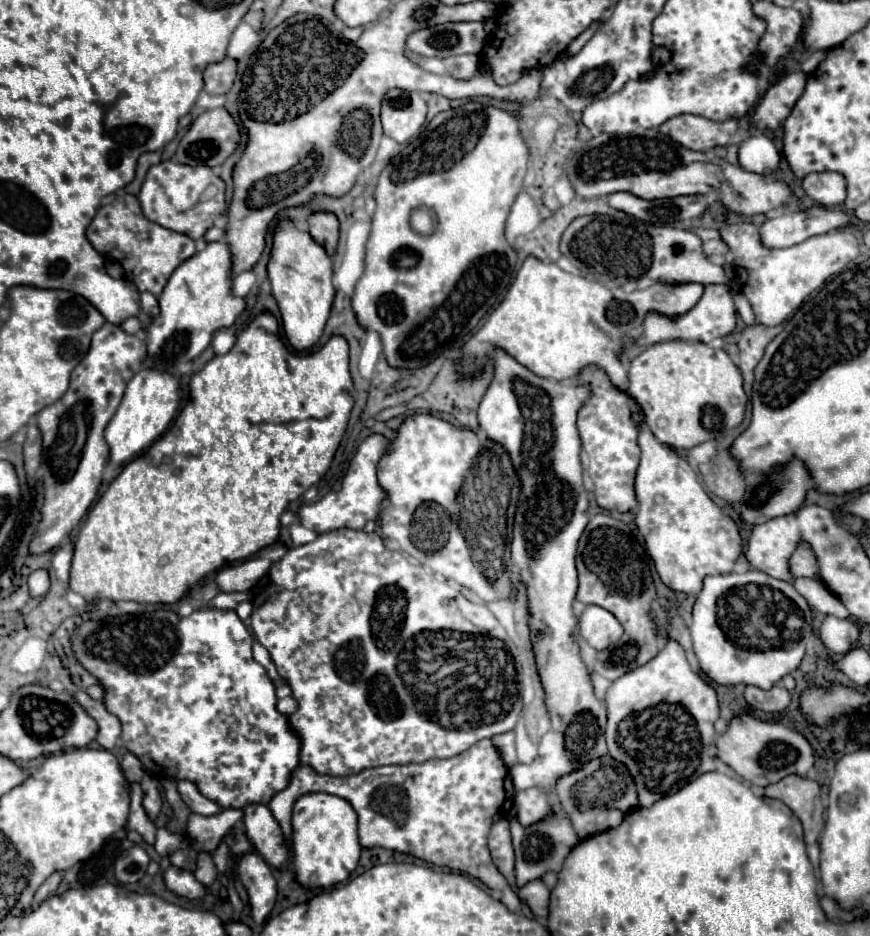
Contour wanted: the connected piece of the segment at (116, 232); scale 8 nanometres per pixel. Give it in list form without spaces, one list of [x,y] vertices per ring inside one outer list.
[[[130,194],[118,196],[114,202],[102,206],[96,212],[94,220],[90,222],[86,236],[98,252],[122,264],[126,272],[126,280],[130,280],[138,288],[138,292],[150,292],[154,296],[160,296],[170,274],[186,258],[196,254],[196,244],[192,238],[178,234],[174,230],[162,228],[160,224],[148,222],[142,216],[136,196],[130,196]]]

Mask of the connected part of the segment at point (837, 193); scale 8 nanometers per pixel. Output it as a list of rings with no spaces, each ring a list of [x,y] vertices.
[[[840,172],[808,174],[802,186],[804,192],[822,206],[836,206],[846,200],[846,178]]]

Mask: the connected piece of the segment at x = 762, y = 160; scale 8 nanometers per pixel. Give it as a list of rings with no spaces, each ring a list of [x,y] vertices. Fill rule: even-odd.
[[[756,134],[750,136],[746,140],[746,144],[740,146],[740,166],[748,172],[756,172],[762,176],[772,174],[774,170],[778,170],[780,166],[780,152],[776,150],[776,146],[772,144],[770,138],[766,138],[764,134]]]

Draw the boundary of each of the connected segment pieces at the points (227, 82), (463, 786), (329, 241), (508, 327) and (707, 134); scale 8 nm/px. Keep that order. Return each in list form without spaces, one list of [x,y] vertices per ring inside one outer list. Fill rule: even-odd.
[[[224,58],[222,62],[210,64],[204,70],[204,90],[208,94],[228,94],[238,76],[238,62]]]
[[[490,738],[476,742],[454,758],[436,758],[406,766],[378,766],[346,778],[322,776],[310,766],[300,764],[292,772],[290,784],[268,804],[286,841],[292,836],[292,806],[308,792],[326,792],[346,798],[358,814],[358,836],[364,848],[382,846],[478,878],[490,890],[504,896],[500,900],[510,912],[522,912],[520,898],[498,872],[488,850],[492,824],[506,818],[514,804],[512,778]]]
[[[316,212],[308,218],[310,224],[310,236],[314,238],[314,242],[322,244],[326,254],[332,256],[336,252],[336,244],[338,244],[338,220],[334,214],[326,214],[326,212]]]
[[[528,256],[502,304],[490,314],[480,332],[468,340],[460,370],[476,374],[486,360],[486,352],[500,346],[522,366],[544,378],[574,378],[584,366],[598,364],[608,372],[614,386],[626,390],[628,372],[616,358],[622,348],[622,334],[630,326],[640,326],[648,312],[668,316],[688,312],[704,292],[704,286],[698,282],[654,282],[650,287],[647,284],[647,278],[630,278],[627,292],[622,288],[610,290],[598,282],[570,274],[558,264],[544,264]]]
[[[682,114],[666,120],[660,132],[672,140],[688,146],[690,150],[708,150],[716,146],[726,146],[728,138],[736,132],[738,118],[728,118],[724,122],[714,122],[702,116]]]

